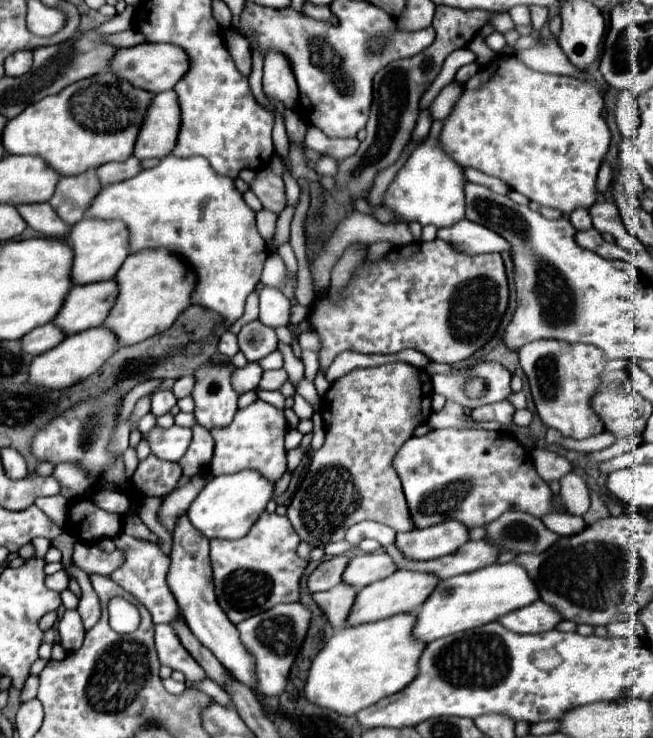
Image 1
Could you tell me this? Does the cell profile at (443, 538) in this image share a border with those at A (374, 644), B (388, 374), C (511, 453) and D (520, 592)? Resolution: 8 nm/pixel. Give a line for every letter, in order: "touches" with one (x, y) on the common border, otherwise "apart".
A: apart
B: touches (404, 531)
C: touches (442, 523)
D: apart

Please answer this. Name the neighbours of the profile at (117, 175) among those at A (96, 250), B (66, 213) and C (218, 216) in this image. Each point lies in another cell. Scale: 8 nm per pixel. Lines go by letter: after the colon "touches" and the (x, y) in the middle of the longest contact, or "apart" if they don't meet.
A: apart
B: touches (97, 179)
C: touches (122, 180)

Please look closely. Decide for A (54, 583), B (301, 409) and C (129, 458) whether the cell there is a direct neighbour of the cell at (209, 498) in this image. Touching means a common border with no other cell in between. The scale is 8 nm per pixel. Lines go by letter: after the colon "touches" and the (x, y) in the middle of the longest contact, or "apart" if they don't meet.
A: apart
B: apart
C: apart

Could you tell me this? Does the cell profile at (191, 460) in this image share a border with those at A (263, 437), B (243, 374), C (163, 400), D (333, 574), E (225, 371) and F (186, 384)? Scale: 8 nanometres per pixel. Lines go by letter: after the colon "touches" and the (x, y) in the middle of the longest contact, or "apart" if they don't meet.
A: touches (213, 450)
B: apart
C: apart
D: apart
E: touches (203, 426)
F: apart

